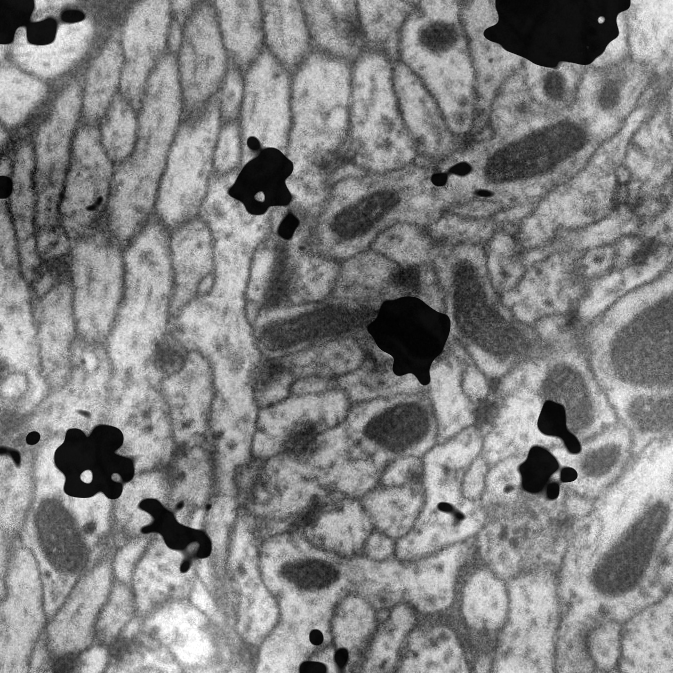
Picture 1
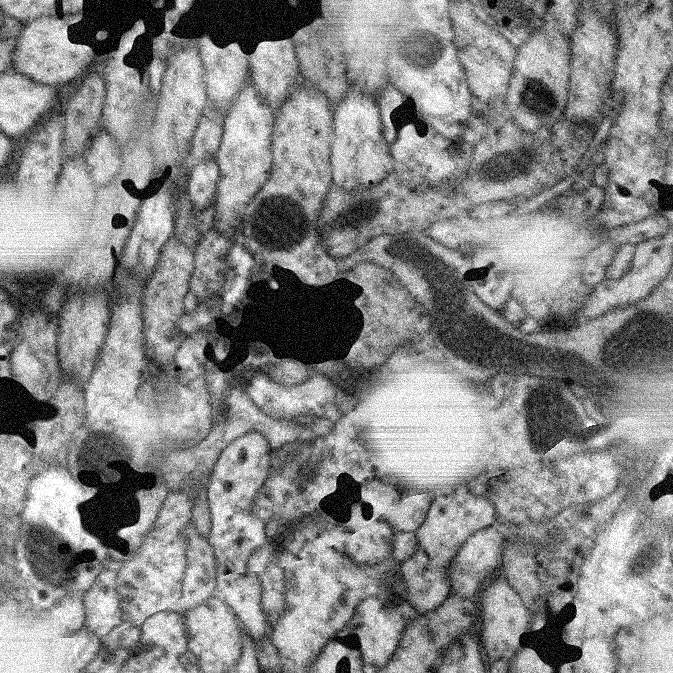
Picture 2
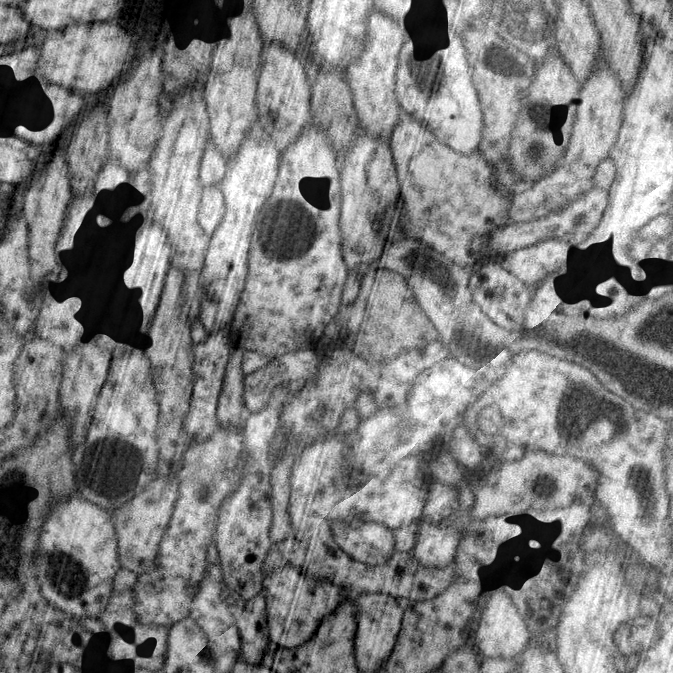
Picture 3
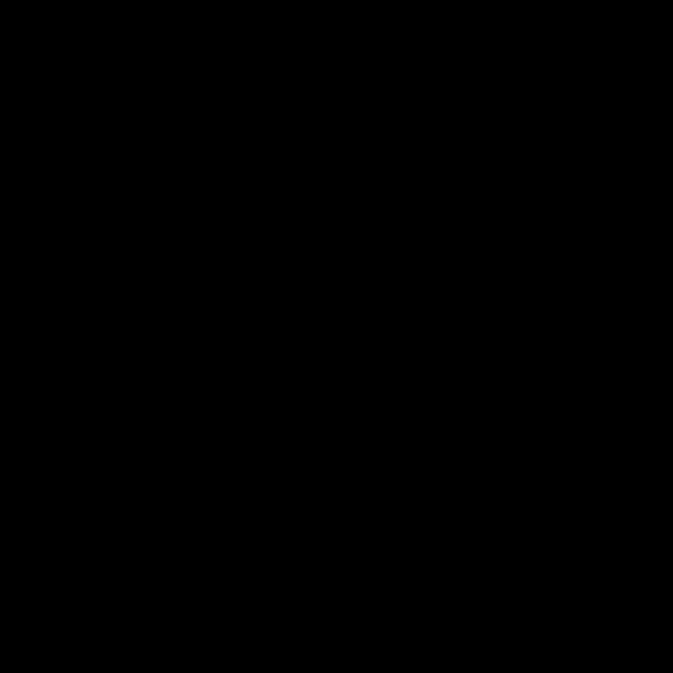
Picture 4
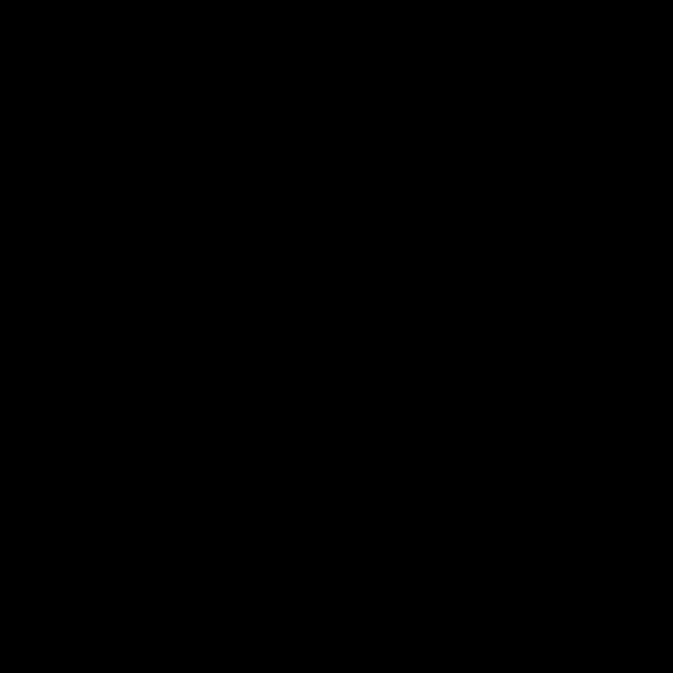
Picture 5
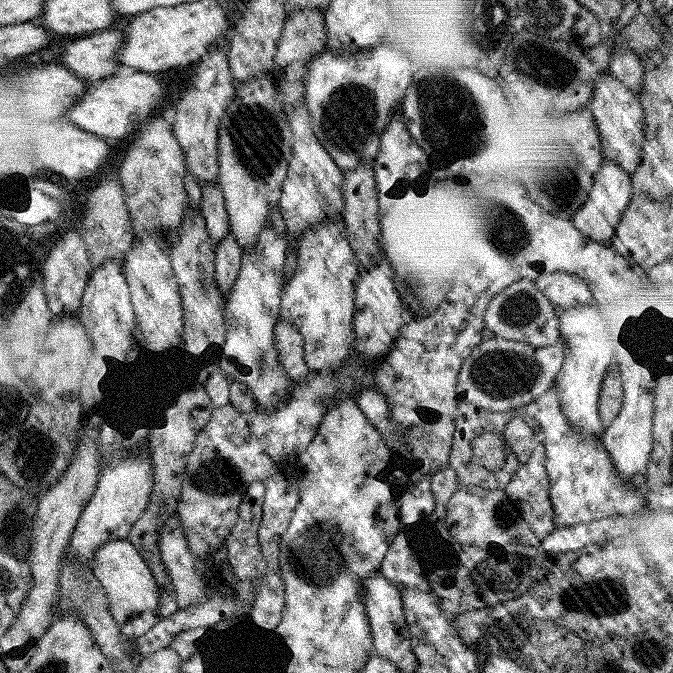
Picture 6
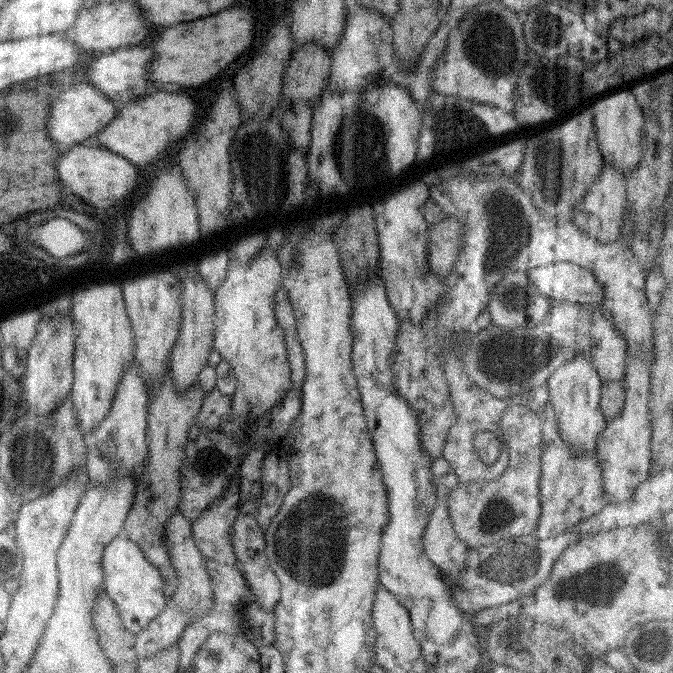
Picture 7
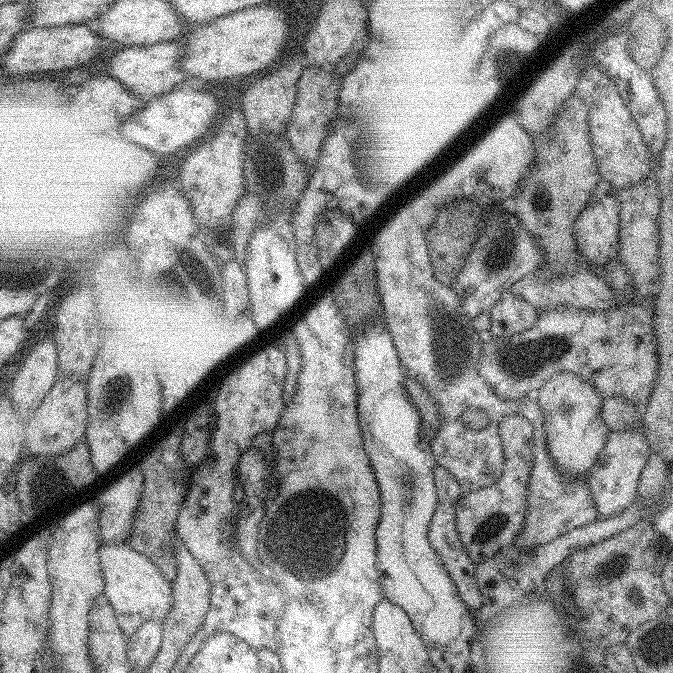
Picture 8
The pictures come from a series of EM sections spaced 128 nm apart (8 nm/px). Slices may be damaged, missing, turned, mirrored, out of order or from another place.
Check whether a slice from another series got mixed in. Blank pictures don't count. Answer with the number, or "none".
none

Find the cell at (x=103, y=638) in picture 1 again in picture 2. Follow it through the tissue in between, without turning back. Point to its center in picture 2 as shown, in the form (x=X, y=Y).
(x=101, y=602)

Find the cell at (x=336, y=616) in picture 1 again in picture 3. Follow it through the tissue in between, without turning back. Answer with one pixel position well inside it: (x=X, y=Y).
(x=379, y=619)

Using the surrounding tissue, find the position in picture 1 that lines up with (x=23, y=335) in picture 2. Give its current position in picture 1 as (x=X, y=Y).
(x=40, y=330)

